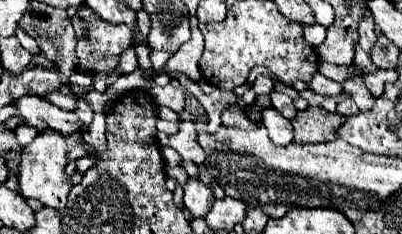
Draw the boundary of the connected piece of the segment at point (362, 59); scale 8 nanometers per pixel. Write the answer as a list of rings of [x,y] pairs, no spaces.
[[[355,44],[355,60],[353,60],[353,62],[355,62],[357,66],[363,66],[363,70],[367,70],[369,74],[377,70],[377,68],[371,66],[371,58],[369,58],[369,54],[367,54],[359,44]]]

